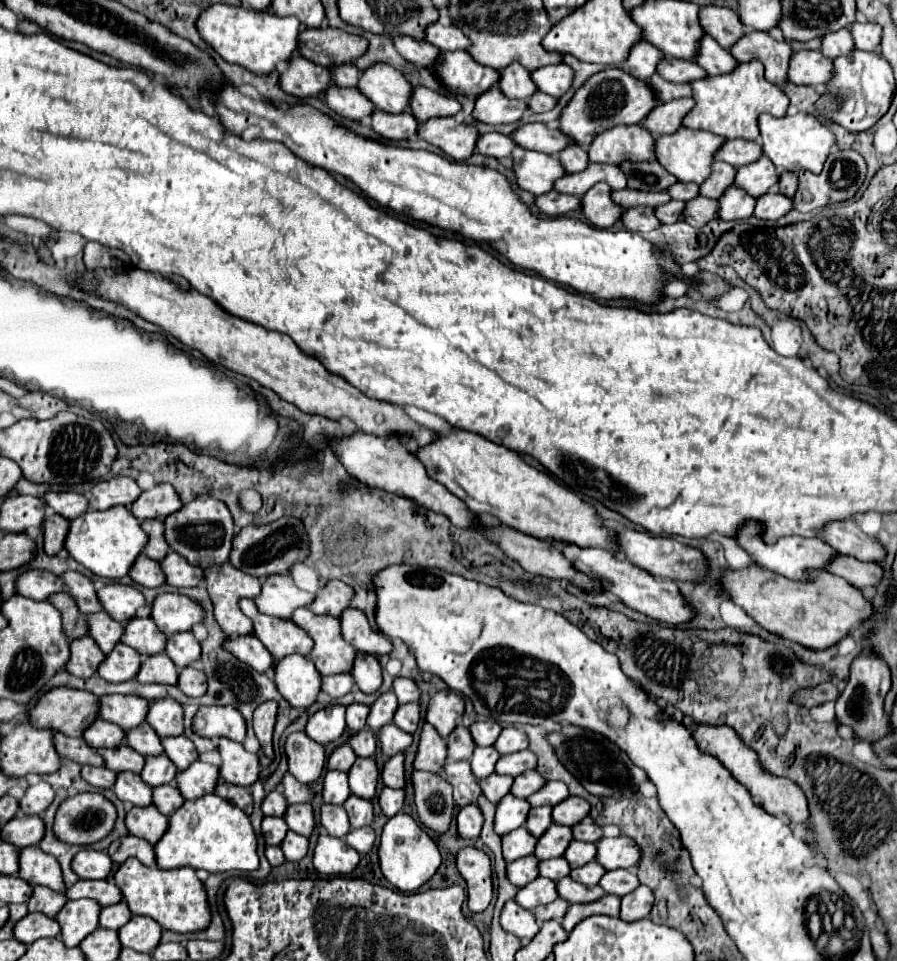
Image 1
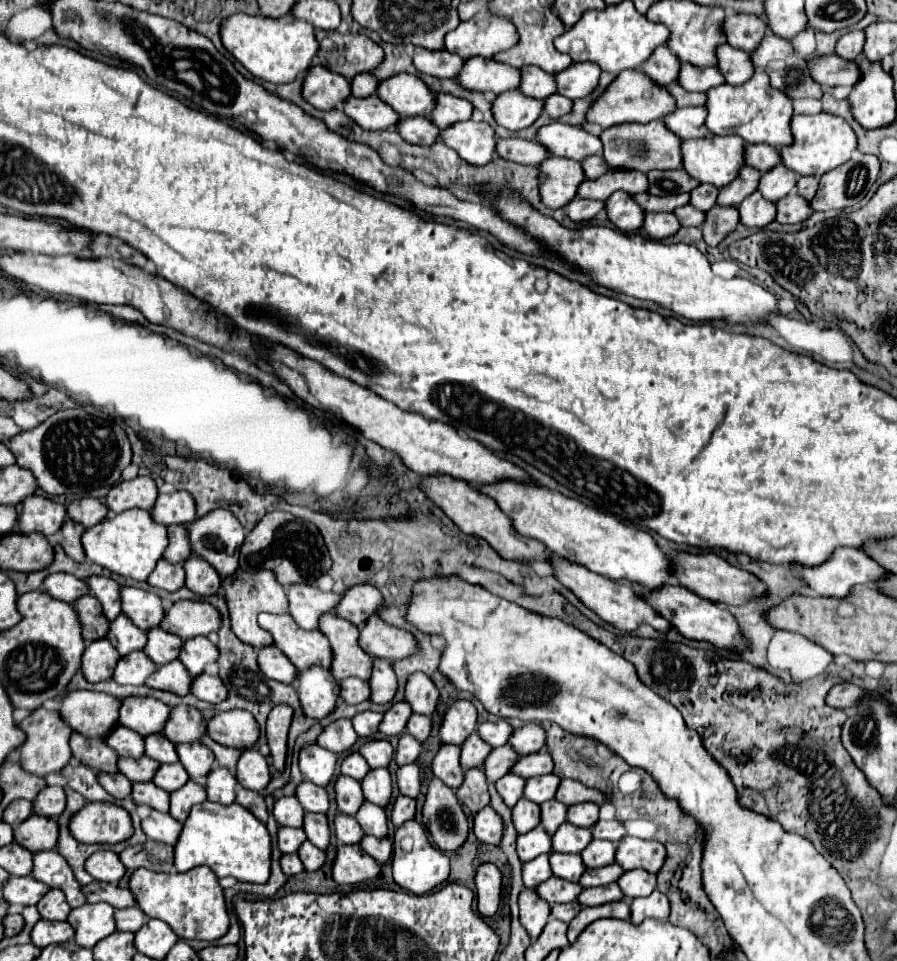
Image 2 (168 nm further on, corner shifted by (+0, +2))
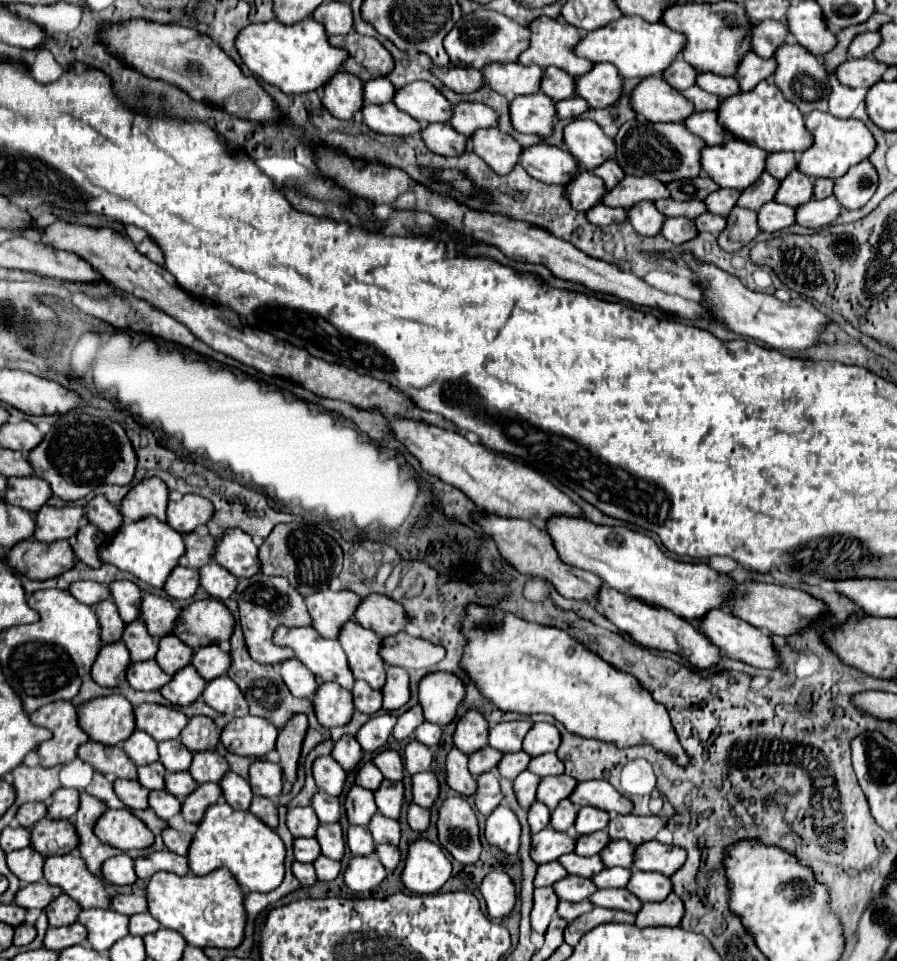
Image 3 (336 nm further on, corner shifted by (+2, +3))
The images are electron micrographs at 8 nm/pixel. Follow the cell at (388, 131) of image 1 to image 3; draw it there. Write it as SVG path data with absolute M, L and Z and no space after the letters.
M428 124L422 138L432 152L442 156L460 156L468 150L468 136L462 136L450 124Z

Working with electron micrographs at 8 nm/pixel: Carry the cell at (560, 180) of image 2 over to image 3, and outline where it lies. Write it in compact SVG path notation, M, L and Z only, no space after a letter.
M586 170L580 172L574 178L574 184L566 186L566 192L570 192L572 208L578 210L578 212L592 210L608 194L604 182L598 176L594 176L592 172L586 172Z

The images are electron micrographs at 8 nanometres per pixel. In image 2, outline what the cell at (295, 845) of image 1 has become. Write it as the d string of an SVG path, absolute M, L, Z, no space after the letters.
M304 841L304 845L300 845L298 857L300 857L300 861L304 863L306 871L318 871L318 869L324 865L324 859L326 859L324 851L316 849L310 841Z

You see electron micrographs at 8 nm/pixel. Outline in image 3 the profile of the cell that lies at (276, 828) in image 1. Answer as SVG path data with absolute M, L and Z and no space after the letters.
M296 838L294 840L294 854L296 854L296 860L298 862L314 862L322 850L320 850L320 844L316 838Z

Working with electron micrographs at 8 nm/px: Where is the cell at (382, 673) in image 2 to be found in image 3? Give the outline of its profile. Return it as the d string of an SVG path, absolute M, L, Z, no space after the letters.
M388 668L388 680L382 688L384 694L384 708L386 710L398 710L410 700L410 676L404 668Z

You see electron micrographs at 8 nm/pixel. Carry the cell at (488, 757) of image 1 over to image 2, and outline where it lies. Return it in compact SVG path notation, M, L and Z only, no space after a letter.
M510 745L494 747L490 751L490 755L486 757L486 761L484 761L486 779L488 781L496 781L498 777L506 775L510 771L510 767L516 763L516 759L518 759L518 753Z

